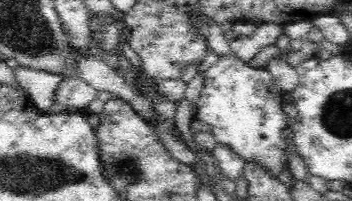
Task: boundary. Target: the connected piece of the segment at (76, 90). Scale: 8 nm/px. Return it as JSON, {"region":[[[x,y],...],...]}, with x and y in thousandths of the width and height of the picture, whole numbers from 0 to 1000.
{"region":[[[173,373],[168,438],[159,448],[151,512],[162,507],[185,522],[185,552],[219,557],[241,552],[247,527],[264,493],[273,493],[278,453],[270,448],[253,413],[230,388]]]}

